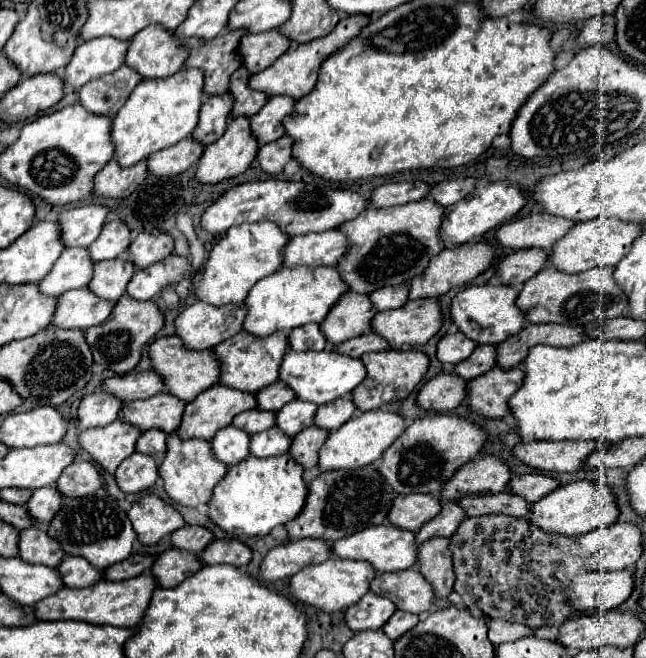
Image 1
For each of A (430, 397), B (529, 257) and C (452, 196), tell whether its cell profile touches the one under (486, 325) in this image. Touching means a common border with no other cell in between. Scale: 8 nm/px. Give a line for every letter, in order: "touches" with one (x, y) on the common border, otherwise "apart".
A: apart
B: touches (507, 285)
C: apart

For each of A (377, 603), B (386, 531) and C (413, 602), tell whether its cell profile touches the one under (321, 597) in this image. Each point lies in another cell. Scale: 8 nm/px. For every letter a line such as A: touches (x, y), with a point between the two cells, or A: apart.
A: touches (355, 602)
B: touches (356, 560)
C: touches (370, 581)

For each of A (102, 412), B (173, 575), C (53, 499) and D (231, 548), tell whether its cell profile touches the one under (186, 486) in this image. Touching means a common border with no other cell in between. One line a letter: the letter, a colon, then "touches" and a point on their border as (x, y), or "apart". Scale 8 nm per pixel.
A: apart
B: apart
C: apart
D: apart

